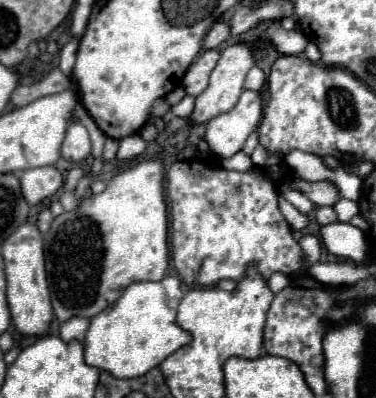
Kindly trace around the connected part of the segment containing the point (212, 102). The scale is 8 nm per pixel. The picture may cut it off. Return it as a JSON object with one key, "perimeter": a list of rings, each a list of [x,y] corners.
{"perimeter":[[[232,45],[232,47],[226,47],[222,51],[222,57],[220,57],[218,65],[210,73],[208,87],[196,97],[196,105],[194,105],[194,111],[190,115],[190,123],[192,125],[196,125],[196,123],[208,123],[210,119],[214,119],[218,115],[228,113],[236,105],[236,101],[238,101],[238,97],[240,97],[240,93],[244,89],[246,73],[252,67],[254,67],[254,55],[252,55],[252,51],[250,51],[248,45]]]}

